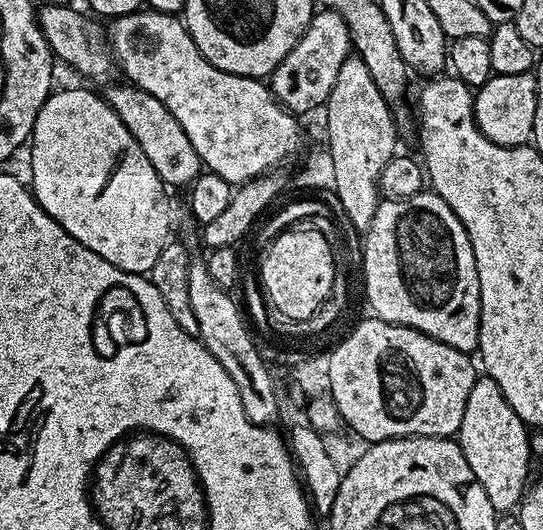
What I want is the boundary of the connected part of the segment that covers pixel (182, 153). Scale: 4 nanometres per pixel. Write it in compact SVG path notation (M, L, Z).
M131 82L123 83L112 84L108 92L106 91L106 99L114 114L118 114L126 130L134 134L138 146L142 146L142 154L150 158L150 166L154 166L157 174L164 179L165 185L173 189L174 187L183 189L191 185L192 181L200 175L202 165L194 146L190 146L190 138L186 138L186 130L178 126L178 118L174 118L174 114L170 114L170 110L166 110L166 106L162 106L162 102L154 98L154 94L137 88Z

